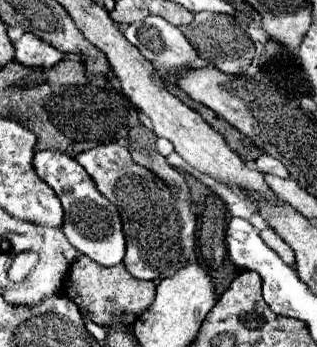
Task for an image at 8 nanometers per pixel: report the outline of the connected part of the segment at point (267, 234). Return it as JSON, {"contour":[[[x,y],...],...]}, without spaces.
{"contour":[[[262,229],[262,231],[260,231],[260,237],[262,237],[262,241],[264,241],[270,249],[274,249],[288,265],[294,265],[294,253],[292,253],[292,249],[280,239],[280,235],[276,235],[272,229]]]}

